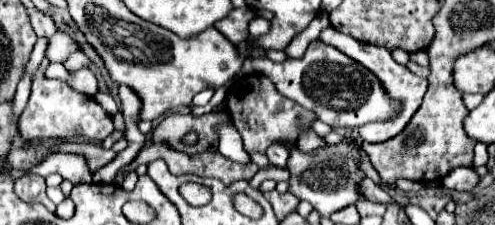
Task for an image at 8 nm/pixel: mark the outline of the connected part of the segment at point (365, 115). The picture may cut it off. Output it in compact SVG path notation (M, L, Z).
M313 40L309 44L301 60L285 60L277 64L269 58L247 58L239 76L247 76L253 72L261 72L271 78L275 88L285 98L297 102L333 128L361 128L367 122L393 118L393 114L397 114L397 102L389 102L389 98L385 98L385 90L381 90L381 84L369 70L353 62L337 48L327 46L319 40Z

